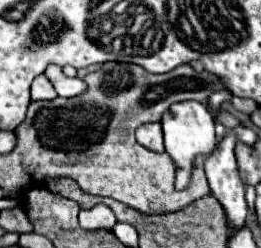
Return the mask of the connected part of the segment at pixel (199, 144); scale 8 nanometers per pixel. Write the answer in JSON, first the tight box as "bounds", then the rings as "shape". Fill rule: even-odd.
{"bounds":[161,100,217,190],"shape":[[[187,100],[187,102],[171,104],[171,108],[163,114],[161,124],[163,124],[163,136],[165,136],[165,152],[177,164],[175,188],[177,190],[185,190],[189,186],[189,182],[191,182],[191,170],[195,166],[197,156],[207,158],[217,146],[213,116],[207,112],[205,104],[195,102],[195,100]]]}

